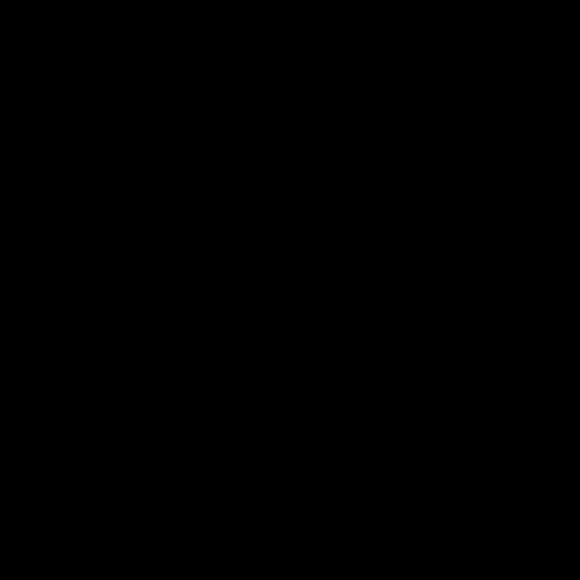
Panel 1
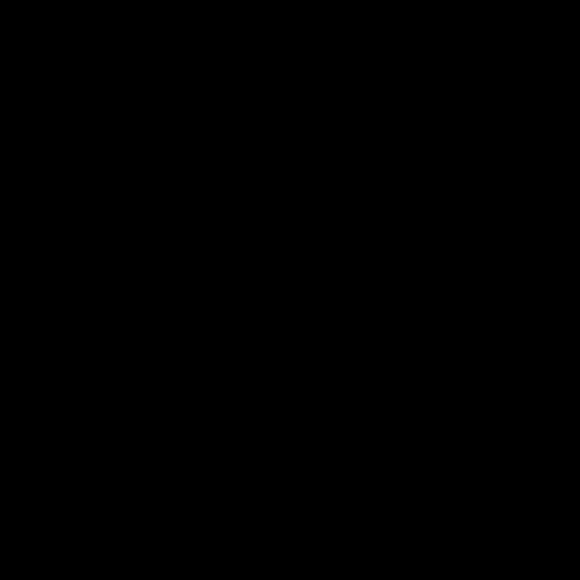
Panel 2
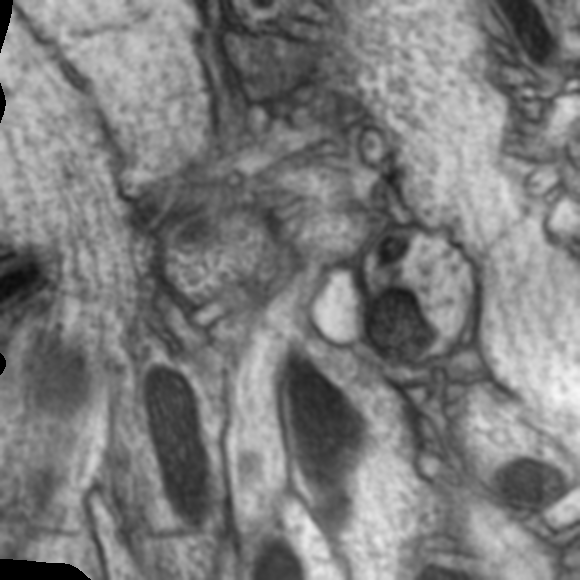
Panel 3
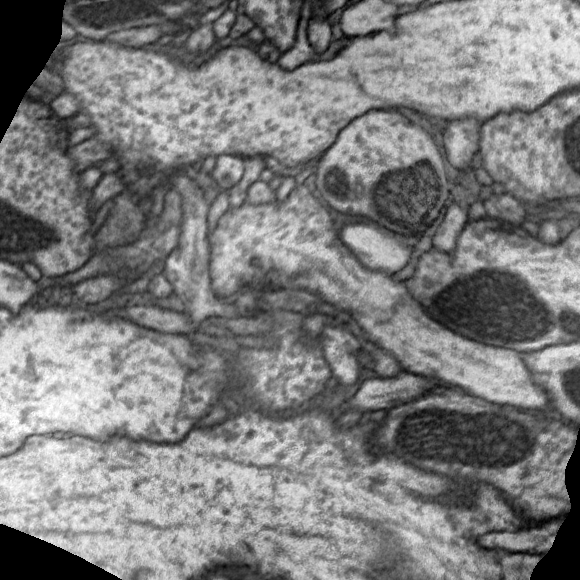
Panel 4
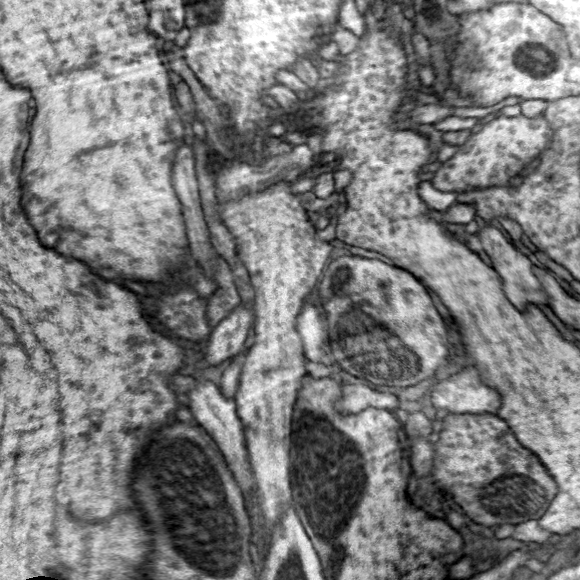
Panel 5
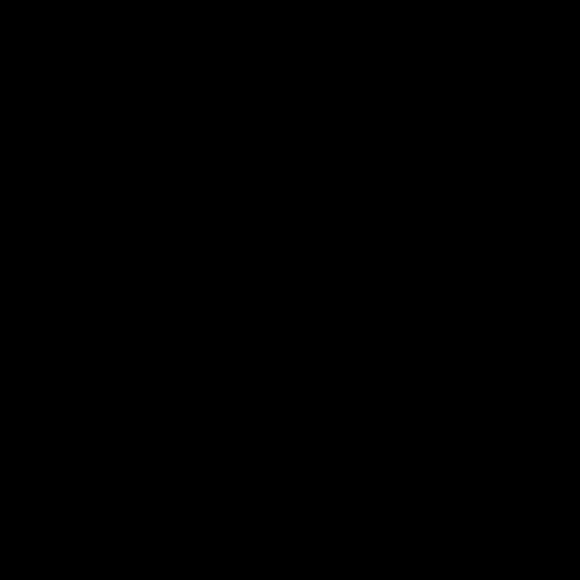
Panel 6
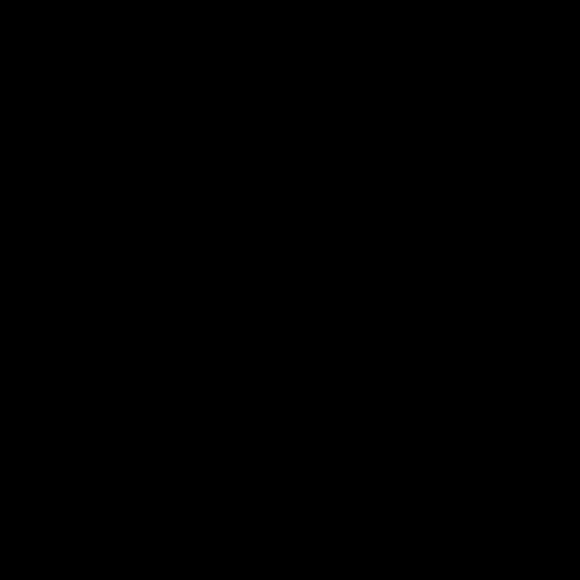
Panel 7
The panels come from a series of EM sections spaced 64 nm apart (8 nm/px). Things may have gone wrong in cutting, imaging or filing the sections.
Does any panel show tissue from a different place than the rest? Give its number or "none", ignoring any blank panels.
none

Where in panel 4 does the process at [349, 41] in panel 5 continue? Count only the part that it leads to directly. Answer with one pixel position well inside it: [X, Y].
[65, 106]

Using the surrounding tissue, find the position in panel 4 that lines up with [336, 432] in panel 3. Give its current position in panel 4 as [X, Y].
[495, 300]

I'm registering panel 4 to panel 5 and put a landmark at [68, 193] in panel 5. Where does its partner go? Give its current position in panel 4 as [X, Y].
[145, 410]

